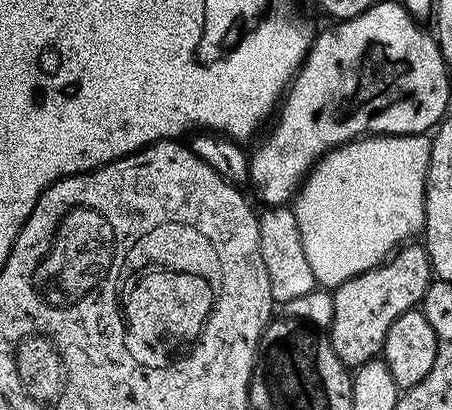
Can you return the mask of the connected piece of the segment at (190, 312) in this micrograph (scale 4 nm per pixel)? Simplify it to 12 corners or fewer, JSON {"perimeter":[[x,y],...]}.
{"perimeter":[[173,265],[113,271],[131,345],[181,343],[217,299]]}

